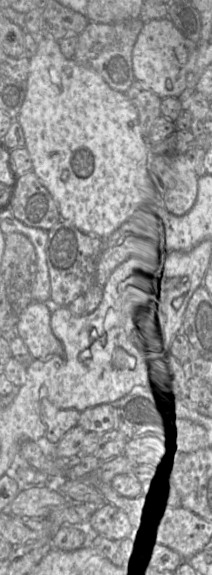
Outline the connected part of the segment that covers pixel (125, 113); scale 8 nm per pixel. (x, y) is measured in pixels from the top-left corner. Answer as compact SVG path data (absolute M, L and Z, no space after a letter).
M49 36L37 37L37 50L29 57L27 87L24 102L16 120L22 127L25 148L32 160L32 171L49 191L56 202L62 220L72 224L81 232L105 239L136 213L141 213L144 200L149 197L146 183L147 142L138 134L137 115L123 93L109 89L94 73L67 59L61 52L58 41Z

